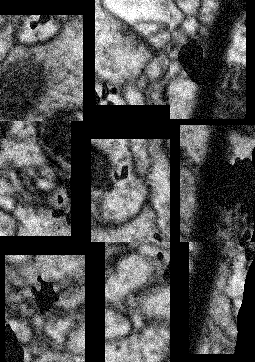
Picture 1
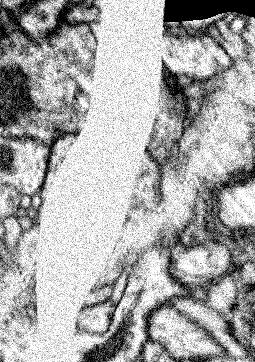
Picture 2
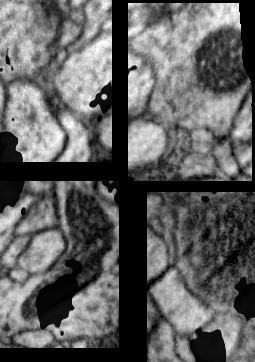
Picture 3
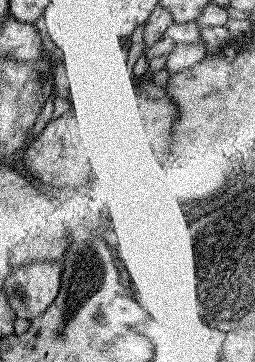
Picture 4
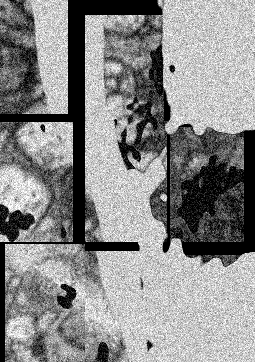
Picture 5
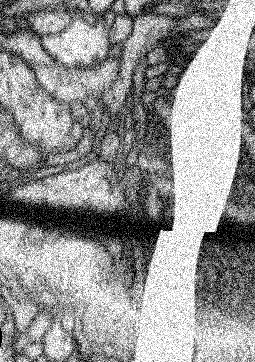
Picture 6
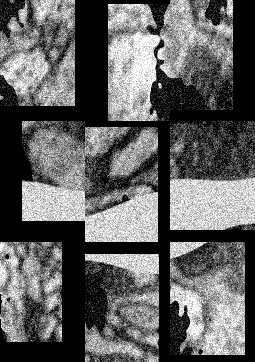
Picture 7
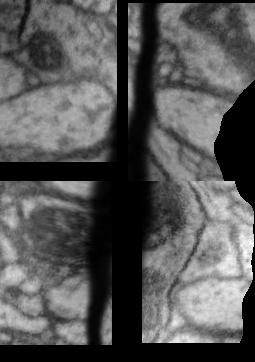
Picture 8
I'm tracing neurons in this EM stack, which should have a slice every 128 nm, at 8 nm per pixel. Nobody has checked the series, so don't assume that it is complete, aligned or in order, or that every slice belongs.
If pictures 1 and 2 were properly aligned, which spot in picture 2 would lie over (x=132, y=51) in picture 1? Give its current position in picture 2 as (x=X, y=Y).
(x=172, y=102)

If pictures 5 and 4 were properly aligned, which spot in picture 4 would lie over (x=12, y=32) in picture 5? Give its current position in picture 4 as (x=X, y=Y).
(x=32, y=52)

